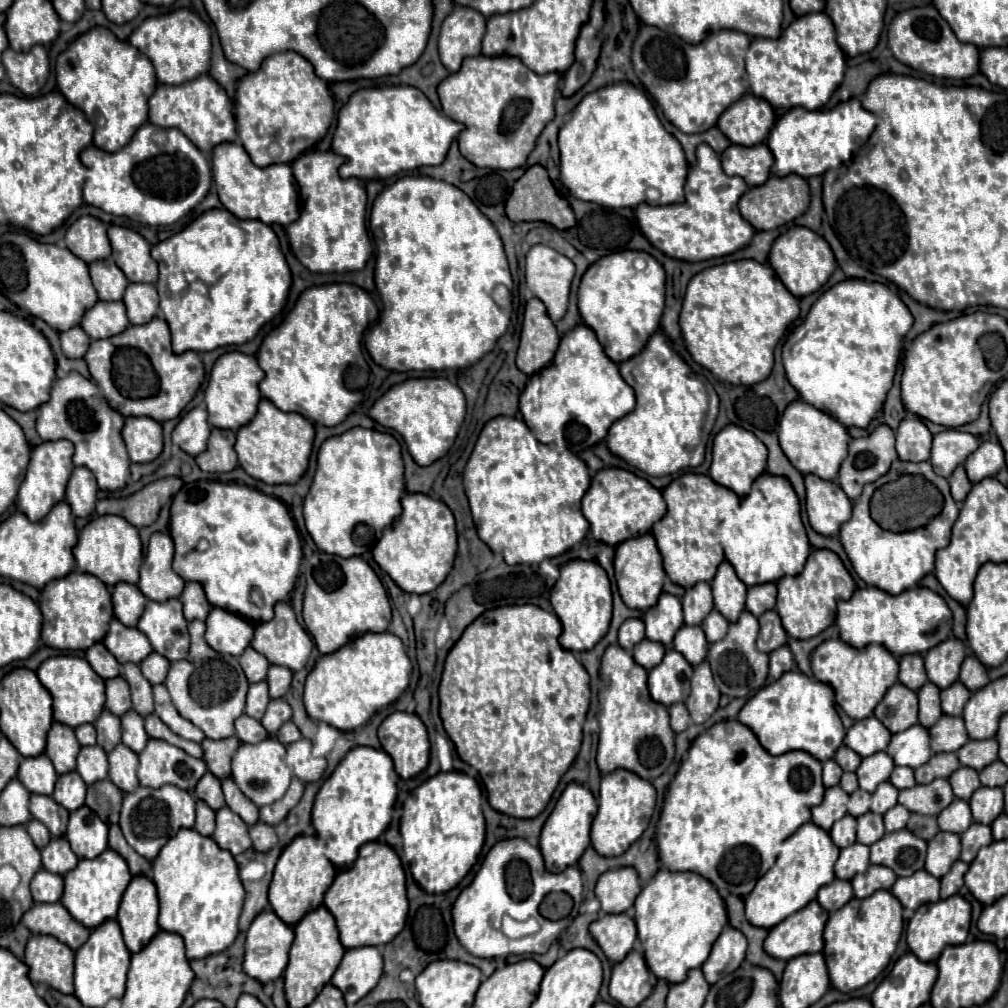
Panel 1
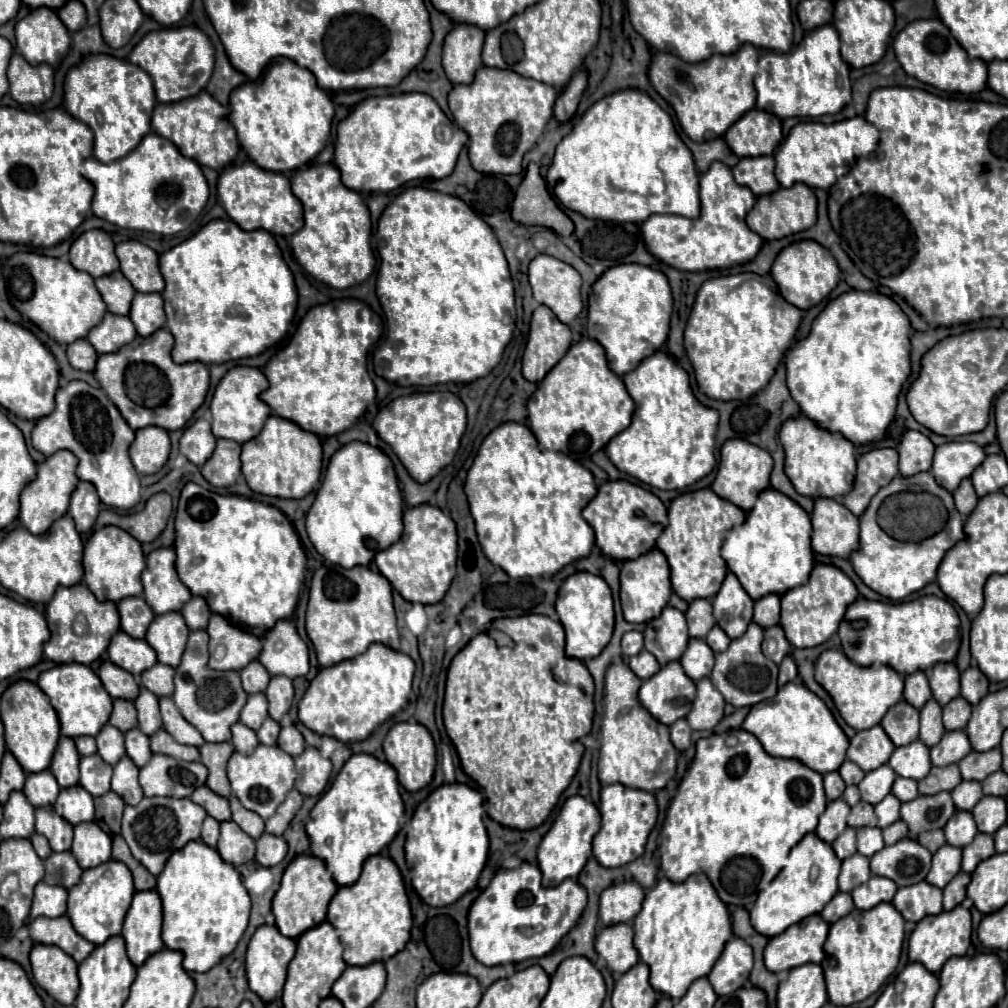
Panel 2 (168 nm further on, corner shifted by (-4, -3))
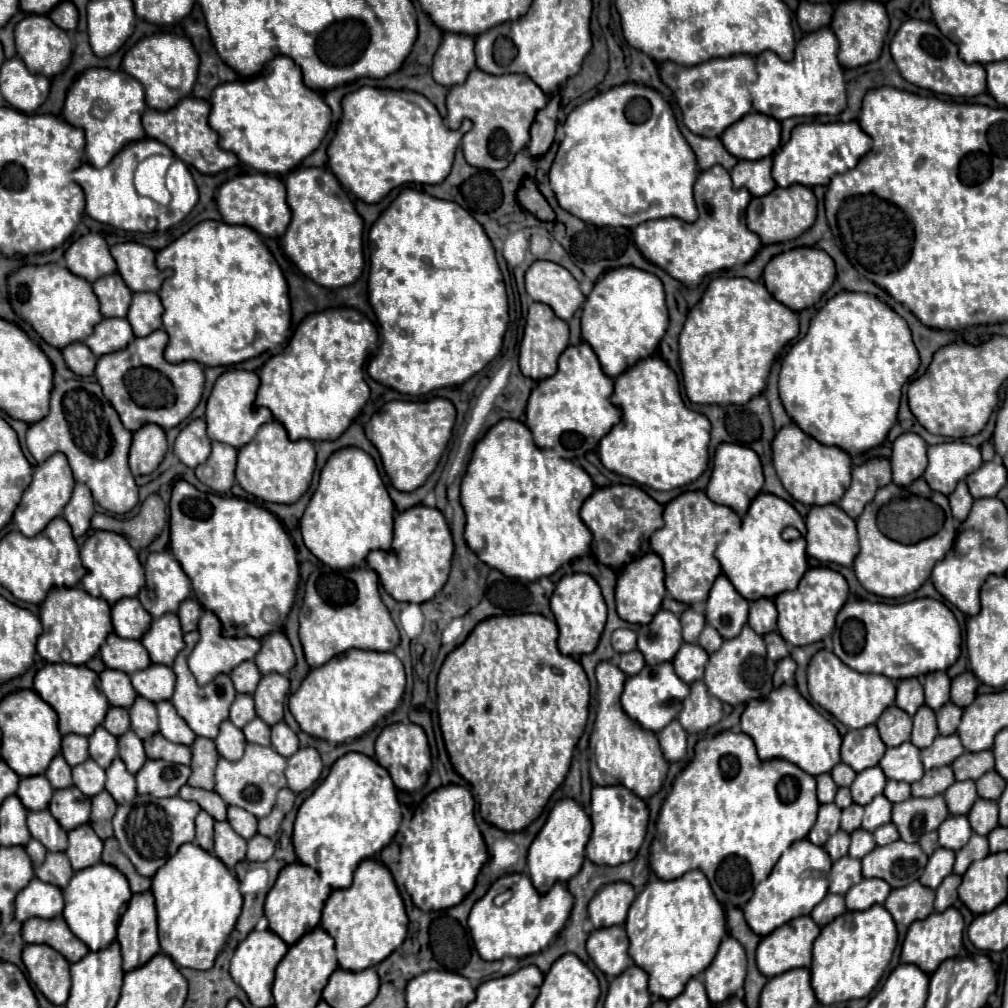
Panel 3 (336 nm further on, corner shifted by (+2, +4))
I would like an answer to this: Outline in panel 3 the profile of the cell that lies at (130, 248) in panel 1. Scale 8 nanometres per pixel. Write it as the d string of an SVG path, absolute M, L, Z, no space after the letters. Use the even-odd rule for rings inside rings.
M122 242L110 248L118 272L132 292L158 292L164 276L154 264L154 250L138 242Z

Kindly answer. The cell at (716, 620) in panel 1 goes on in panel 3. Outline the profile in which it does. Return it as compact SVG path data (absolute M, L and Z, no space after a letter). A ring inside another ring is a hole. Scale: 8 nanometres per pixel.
M706 624L704 632L702 632L700 638L698 638L698 644L700 644L706 652L714 652L716 648L720 648L720 644L722 644L722 636L716 632L716 628L712 628L710 624Z

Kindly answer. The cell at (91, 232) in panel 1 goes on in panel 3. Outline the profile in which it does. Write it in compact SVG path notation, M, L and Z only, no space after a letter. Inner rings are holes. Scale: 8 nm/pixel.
M90 232L74 240L68 246L64 260L72 274L84 276L88 282L94 282L100 276L116 270L116 262L108 250L108 244L98 232Z

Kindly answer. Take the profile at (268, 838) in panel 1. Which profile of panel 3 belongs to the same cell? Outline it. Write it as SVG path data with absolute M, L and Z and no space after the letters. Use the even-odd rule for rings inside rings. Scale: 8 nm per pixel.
M256 834L248 840L248 854L246 854L246 860L250 862L266 862L272 858L274 854L274 842L268 838L268 836L262 836L262 834Z

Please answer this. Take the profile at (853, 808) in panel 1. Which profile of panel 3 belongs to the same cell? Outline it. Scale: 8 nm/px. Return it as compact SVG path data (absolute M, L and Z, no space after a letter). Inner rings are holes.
M850 804L848 808L842 810L842 820L840 820L840 828L846 832L854 832L856 828L860 828L862 822L862 814L864 808L860 804Z

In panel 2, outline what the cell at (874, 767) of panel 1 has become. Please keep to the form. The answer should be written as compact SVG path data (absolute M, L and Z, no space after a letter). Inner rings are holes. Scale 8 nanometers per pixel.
M882 765L870 773L866 773L866 777L860 781L860 793L862 793L862 801L876 805L880 803L892 789L892 783L896 779L896 773L892 771L890 765Z

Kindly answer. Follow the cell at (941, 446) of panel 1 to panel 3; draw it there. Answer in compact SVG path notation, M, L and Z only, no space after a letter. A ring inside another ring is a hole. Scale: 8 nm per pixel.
M952 440L944 444L936 444L928 448L928 468L924 472L924 480L928 480L930 488L942 494L950 494L958 480L964 480L972 468L980 468L982 464L980 448Z

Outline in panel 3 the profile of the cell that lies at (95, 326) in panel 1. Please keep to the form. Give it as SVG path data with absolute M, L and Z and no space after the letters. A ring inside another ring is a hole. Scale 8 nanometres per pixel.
M102 318L102 322L96 324L94 334L88 336L84 344L88 344L96 356L102 356L104 352L116 352L116 348L124 348L124 344L128 344L132 338L134 332L126 318Z

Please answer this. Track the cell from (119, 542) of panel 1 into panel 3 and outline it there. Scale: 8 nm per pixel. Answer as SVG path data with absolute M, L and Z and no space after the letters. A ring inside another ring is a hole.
M96 530L82 544L80 558L86 570L82 578L84 590L92 596L100 596L108 600L108 604L114 604L116 600L124 596L136 596L140 590L140 584L144 584L144 568L138 560L138 554L122 534L108 532L108 530Z

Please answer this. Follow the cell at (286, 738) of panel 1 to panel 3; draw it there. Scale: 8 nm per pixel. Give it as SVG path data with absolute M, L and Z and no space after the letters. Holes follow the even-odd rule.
M278 722L272 726L272 748L276 748L276 752L286 758L298 750L298 738L286 722Z

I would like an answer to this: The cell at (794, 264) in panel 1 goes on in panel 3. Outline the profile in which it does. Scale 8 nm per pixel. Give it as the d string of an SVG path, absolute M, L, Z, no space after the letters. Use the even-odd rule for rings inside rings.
M804 246L804 248L792 248L788 252L776 254L766 264L762 280L768 292L776 296L776 300L780 300L782 304L788 304L788 308L792 308L794 312L800 312L822 298L822 294L832 286L834 274L836 274L834 260L824 250Z

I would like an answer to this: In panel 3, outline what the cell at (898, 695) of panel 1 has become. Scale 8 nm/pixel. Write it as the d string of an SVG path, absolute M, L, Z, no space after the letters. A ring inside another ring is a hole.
M890 706L882 712L882 716L876 722L876 728L880 732L880 738L886 746L896 746L906 740L910 740L912 732L912 716L908 716L902 708Z

